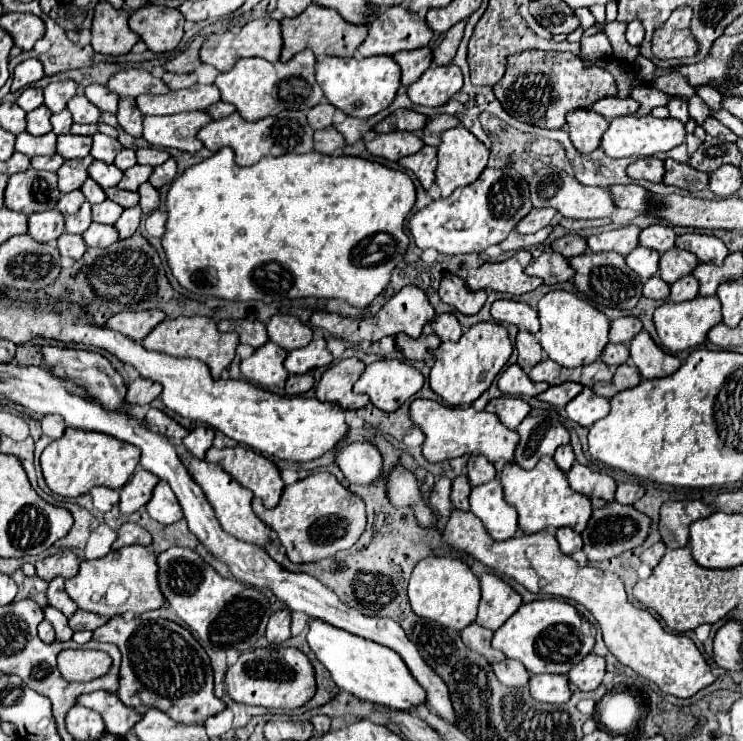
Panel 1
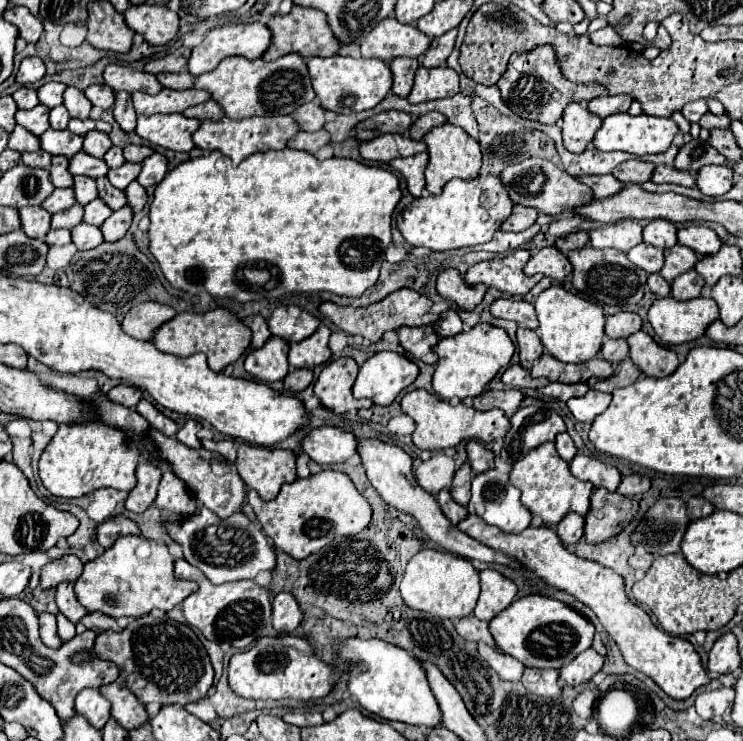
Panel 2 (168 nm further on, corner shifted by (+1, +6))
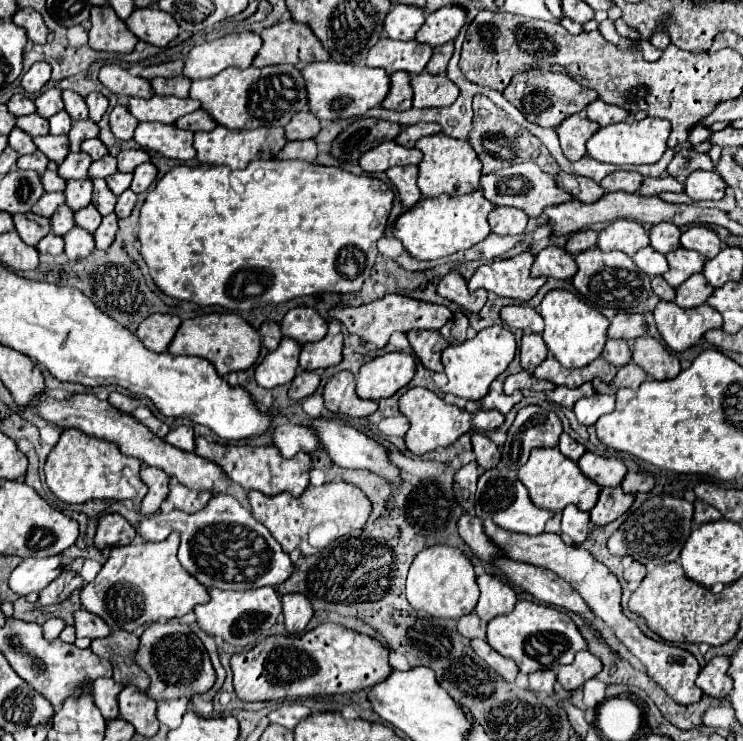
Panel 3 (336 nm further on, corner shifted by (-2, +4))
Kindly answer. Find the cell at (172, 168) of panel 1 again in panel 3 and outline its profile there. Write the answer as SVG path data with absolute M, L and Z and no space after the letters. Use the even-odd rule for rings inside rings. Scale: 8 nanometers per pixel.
M145 162L145 164L137 166L135 172L133 172L133 184L131 184L131 190L133 190L135 194L145 192L145 190L157 180L157 172L159 172L157 166L151 164L151 162Z

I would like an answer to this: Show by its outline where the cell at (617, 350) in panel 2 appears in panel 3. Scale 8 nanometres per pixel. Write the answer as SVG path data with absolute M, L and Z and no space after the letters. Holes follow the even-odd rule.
M607 340L605 350L601 354L609 364L621 368L631 362L631 348L625 340Z

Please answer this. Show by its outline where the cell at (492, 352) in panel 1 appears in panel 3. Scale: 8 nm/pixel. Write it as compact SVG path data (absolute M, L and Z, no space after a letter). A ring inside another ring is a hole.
M491 326L477 332L475 338L465 340L457 346L447 346L441 354L441 362L445 366L445 374L449 382L441 388L443 394L455 394L465 400L479 400L489 392L489 384L509 366L515 358L515 336L505 326Z

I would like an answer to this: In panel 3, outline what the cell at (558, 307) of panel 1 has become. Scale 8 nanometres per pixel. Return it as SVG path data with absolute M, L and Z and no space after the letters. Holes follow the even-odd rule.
M551 290L545 294L541 302L541 316L545 320L545 330L541 332L549 352L565 366L565 368L583 368L603 352L607 342L607 326L609 320L595 308L581 302L569 290Z

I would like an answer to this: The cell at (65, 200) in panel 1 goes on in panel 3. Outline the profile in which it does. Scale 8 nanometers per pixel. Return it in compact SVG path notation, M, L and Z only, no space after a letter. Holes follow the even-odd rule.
M55 192L55 194L43 194L41 196L41 200L33 206L33 212L35 214L39 214L39 216L53 216L55 214L55 210L61 206L61 204L65 204L65 194L63 192Z

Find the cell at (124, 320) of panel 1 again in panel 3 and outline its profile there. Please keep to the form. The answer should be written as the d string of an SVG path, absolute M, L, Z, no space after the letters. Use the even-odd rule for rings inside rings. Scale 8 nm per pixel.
M151 314L139 324L139 328L135 330L135 336L143 342L145 348L153 352L165 352L179 324L181 324L181 318L175 314Z

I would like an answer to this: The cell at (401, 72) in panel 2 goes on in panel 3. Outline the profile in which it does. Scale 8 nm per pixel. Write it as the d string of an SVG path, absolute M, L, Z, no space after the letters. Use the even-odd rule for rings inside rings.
M403 70L391 74L391 90L389 90L389 94L381 106L391 108L391 110L409 110L411 100L413 100L411 76Z

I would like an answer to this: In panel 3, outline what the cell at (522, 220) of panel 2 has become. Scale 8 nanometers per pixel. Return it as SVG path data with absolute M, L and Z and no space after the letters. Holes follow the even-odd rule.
M495 206L493 212L489 214L491 232L503 234L503 236L523 234L527 222L529 222L529 216L519 208L499 208L499 206Z

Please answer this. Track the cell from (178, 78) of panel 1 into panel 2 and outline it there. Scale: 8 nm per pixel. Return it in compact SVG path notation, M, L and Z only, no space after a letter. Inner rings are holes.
M182 70L178 74L158 74L156 76L158 82L164 86L164 88L172 88L172 90L186 90L186 88L192 88L194 86L194 76L188 72L188 70Z

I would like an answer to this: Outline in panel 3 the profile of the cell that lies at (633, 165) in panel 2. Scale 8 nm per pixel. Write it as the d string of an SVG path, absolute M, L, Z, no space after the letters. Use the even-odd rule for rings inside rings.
M617 170L609 176L605 176L601 180L601 186L607 190L607 192L613 192L613 190L623 190L623 192L637 192L639 186L643 182L643 176L639 172L627 172L627 170Z

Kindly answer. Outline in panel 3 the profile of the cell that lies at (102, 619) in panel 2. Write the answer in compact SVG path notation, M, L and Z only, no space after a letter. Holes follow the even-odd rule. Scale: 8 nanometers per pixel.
M111 630L111 638L93 638L91 640L91 650L97 656L107 658L113 664L113 678L123 684L123 686L143 686L143 690L147 690L149 680L147 674L135 664L133 660L133 652L137 648L139 638L131 632L125 630Z

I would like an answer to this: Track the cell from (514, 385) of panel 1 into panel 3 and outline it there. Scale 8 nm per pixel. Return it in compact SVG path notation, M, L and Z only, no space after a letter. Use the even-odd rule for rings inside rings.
M525 370L519 372L519 374L511 374L505 380L505 394L513 394L515 390L527 390L527 388L531 388L533 380L535 378L531 374L527 374Z

